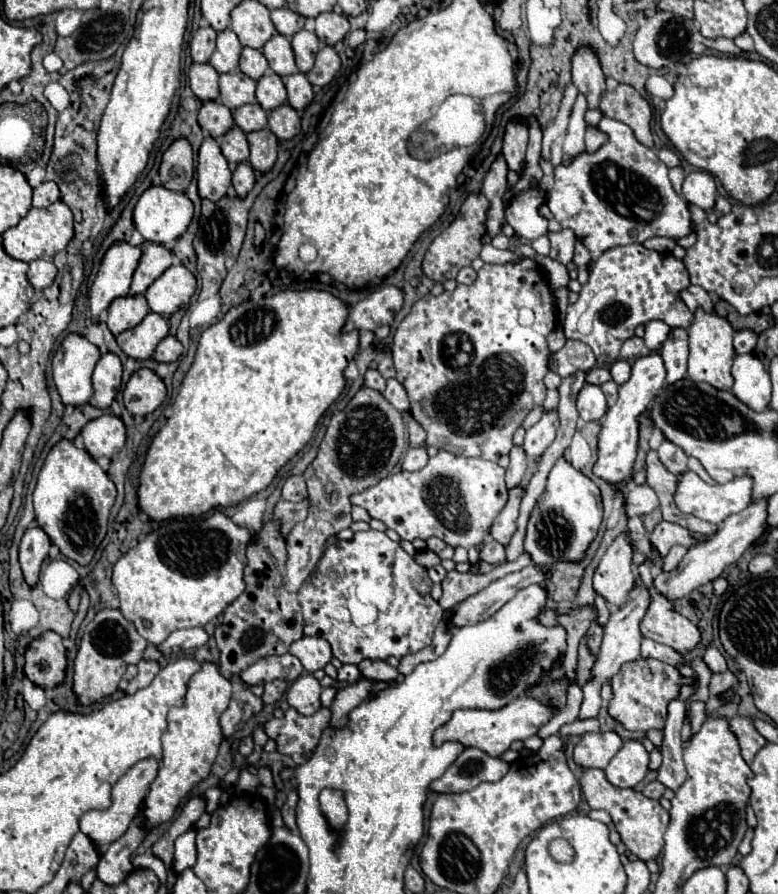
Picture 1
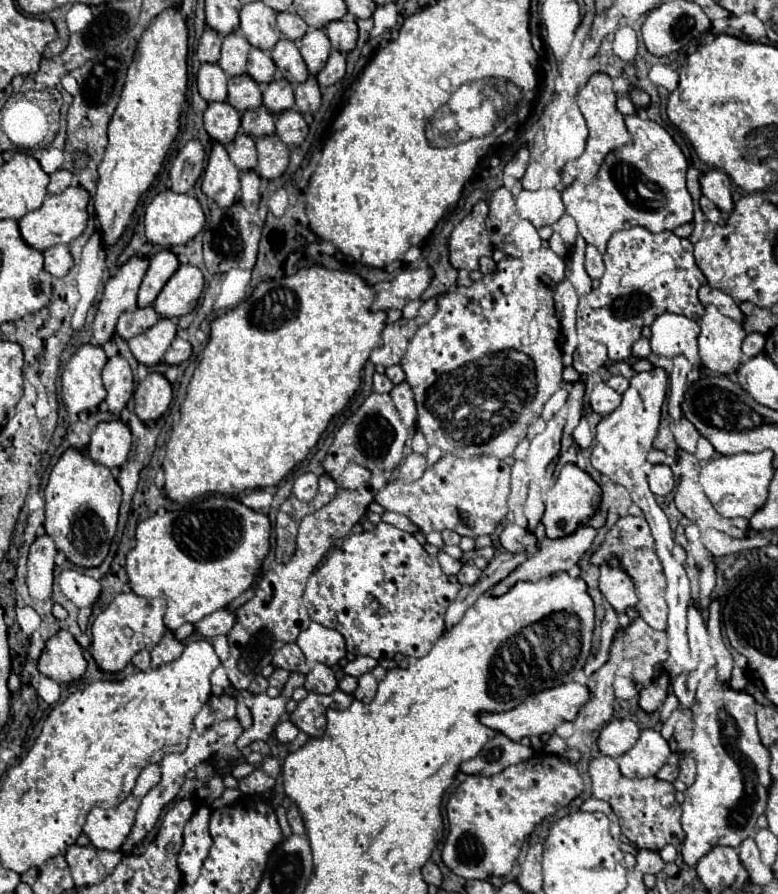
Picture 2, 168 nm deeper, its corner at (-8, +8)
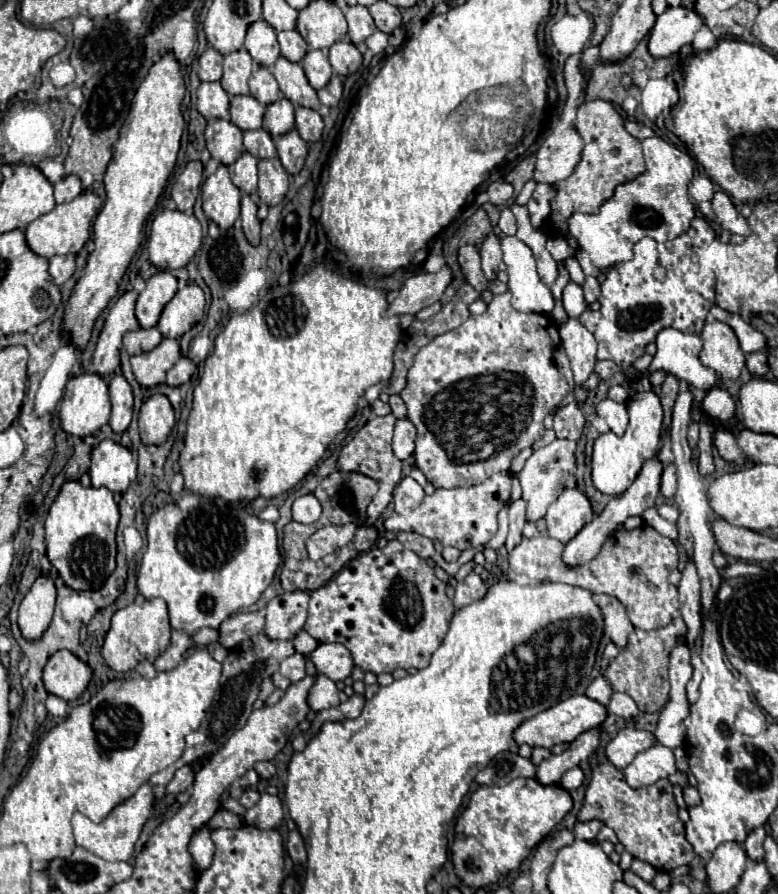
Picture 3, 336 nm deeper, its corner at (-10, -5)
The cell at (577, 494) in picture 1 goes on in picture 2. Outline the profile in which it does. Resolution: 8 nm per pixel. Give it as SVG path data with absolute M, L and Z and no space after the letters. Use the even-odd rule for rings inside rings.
M566 463L554 477L554 485L544 493L544 503L546 503L546 513L542 517L542 525L546 529L548 539L558 539L566 535L574 535L578 527L592 519L602 505L602 489L600 485L576 463Z

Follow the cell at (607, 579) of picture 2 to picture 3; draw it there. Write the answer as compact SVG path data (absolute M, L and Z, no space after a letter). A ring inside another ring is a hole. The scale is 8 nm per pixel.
M612 602L608 608L602 610L604 616L604 634L618 646L618 648L626 648L628 644L628 634L634 630L632 622L628 620L628 614L624 610L624 606L620 602Z

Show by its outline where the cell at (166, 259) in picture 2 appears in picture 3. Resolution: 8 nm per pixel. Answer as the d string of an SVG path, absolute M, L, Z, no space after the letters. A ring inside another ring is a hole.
M158 272L140 292L136 300L136 318L142 328L154 328L158 324L162 308L172 300L178 290L178 282L170 272Z

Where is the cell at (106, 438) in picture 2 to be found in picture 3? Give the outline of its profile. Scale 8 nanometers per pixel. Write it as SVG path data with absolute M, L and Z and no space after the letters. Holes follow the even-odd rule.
M102 440L92 450L88 474L92 488L108 488L114 494L122 494L136 480L136 460L128 448Z

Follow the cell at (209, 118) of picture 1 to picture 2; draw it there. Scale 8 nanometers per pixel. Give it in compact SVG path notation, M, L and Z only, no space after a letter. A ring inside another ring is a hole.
M214 101L204 111L204 127L216 141L228 143L240 129L240 111L226 101Z

